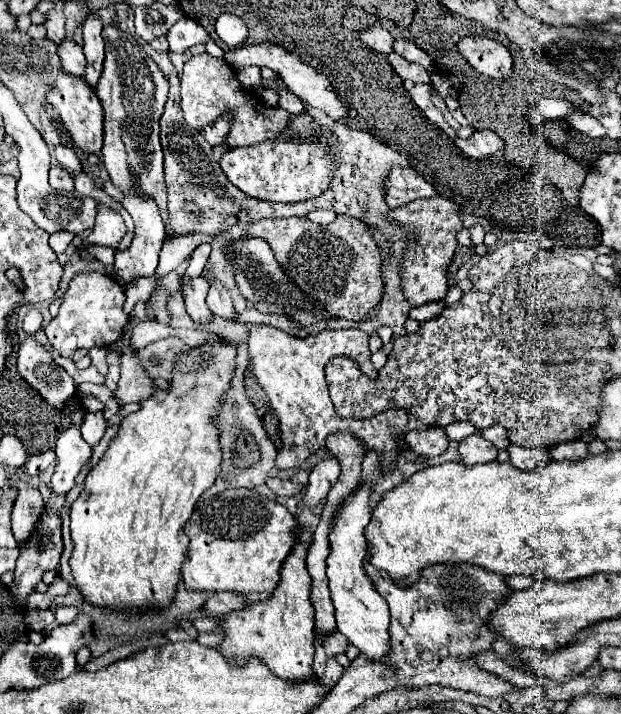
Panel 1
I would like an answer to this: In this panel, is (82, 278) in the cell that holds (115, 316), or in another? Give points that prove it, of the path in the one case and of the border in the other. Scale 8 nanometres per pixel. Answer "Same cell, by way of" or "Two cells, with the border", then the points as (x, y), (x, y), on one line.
Same cell, by way of (111, 315), (98, 313), (98, 300), (86, 296)

